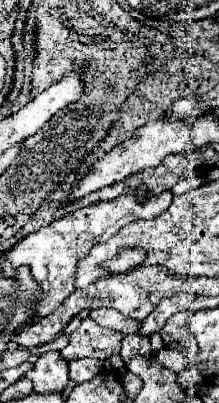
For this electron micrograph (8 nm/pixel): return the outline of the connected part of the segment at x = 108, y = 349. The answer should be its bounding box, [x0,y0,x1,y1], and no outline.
[62,317,122,361]

